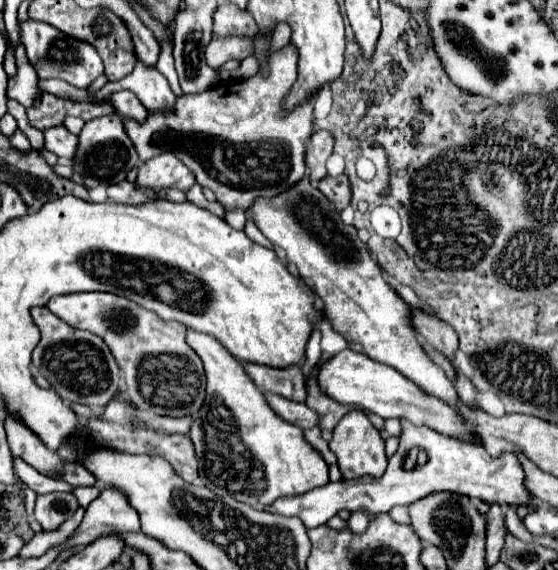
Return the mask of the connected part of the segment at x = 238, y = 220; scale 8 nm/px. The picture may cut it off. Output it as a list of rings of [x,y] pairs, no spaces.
[[[225,208],[225,220],[233,226],[233,228],[239,228],[239,230],[243,230],[243,226],[245,226],[245,210],[241,210],[241,208],[235,208],[235,210],[227,210]]]

